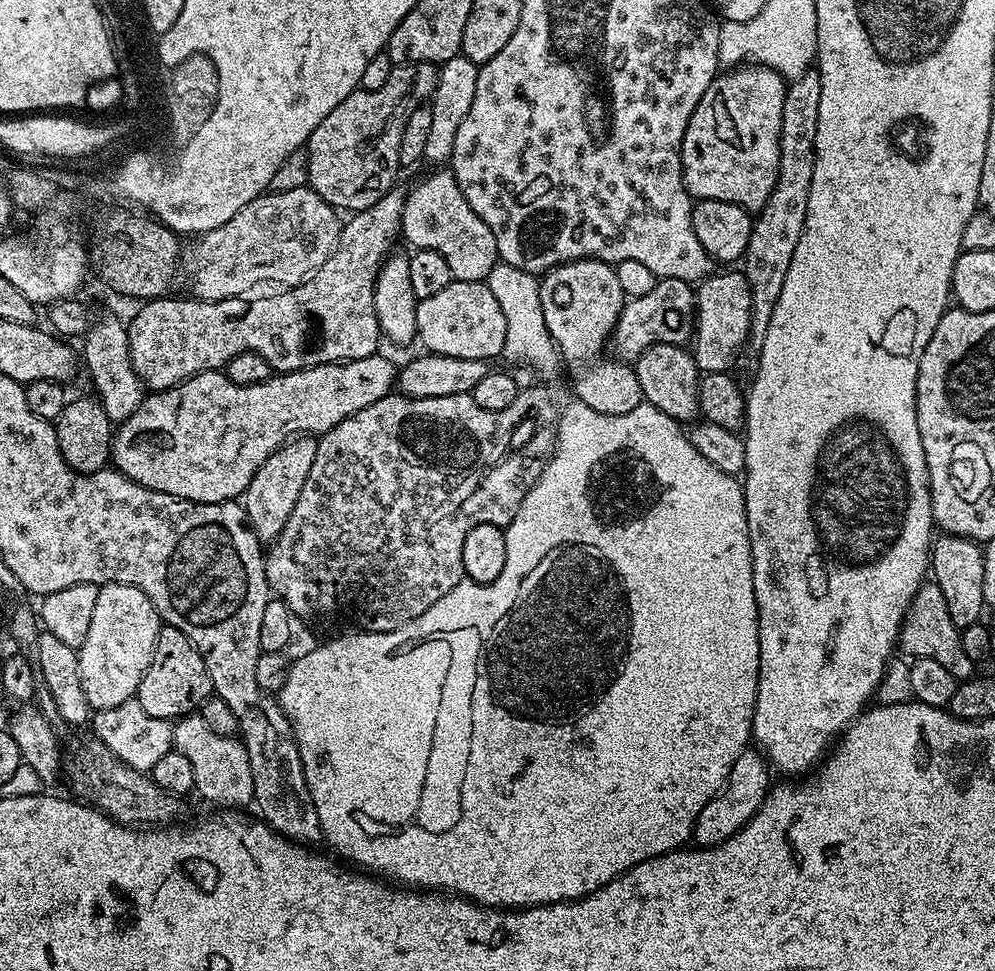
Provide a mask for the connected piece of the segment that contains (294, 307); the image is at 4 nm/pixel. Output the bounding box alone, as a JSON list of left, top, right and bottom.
[127,190,405,393]

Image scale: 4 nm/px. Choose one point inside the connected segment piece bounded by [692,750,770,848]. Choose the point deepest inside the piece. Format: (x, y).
(747, 786)

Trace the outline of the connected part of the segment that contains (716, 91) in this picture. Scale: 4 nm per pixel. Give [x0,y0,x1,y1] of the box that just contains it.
[680,66,785,210]

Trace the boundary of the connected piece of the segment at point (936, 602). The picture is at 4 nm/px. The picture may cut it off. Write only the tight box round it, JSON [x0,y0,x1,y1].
[898,582,974,681]

